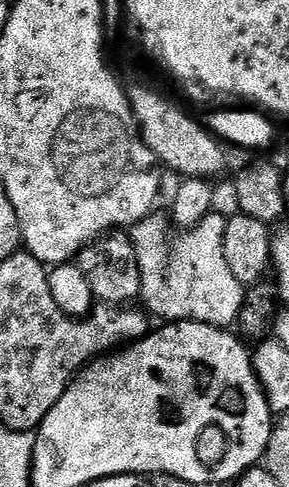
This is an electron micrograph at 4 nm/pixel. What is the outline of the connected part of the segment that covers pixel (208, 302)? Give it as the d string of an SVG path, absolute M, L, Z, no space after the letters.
M212 211L191 229L180 232L178 234L180 237L172 243L171 249L169 246L163 245L163 221L158 215L147 217L130 230L129 236L138 246L139 251L141 283L143 284L141 301L144 301L142 304L156 318L158 318L157 316L164 317L162 320L167 323L196 321L220 327L231 327L238 322L245 287L241 283L237 283L237 279L225 259L223 236L226 226L227 217L219 214L218 211Z

